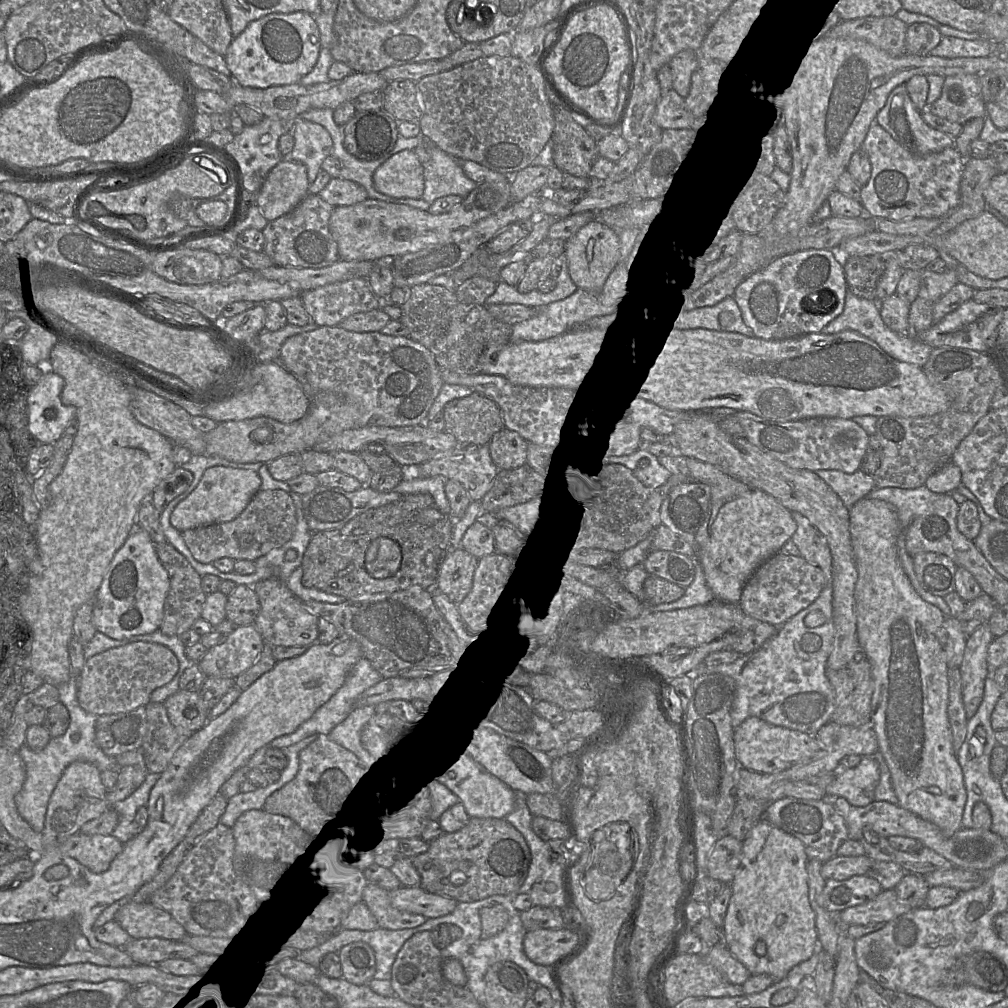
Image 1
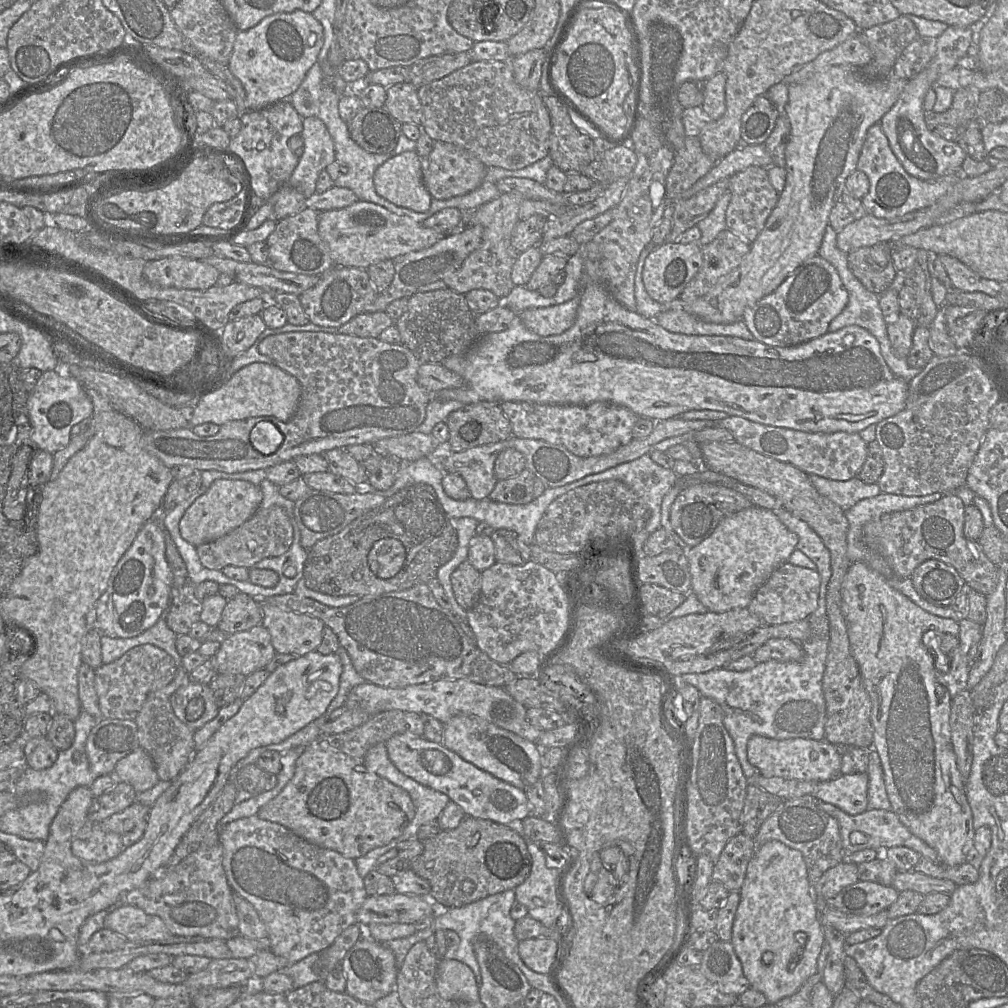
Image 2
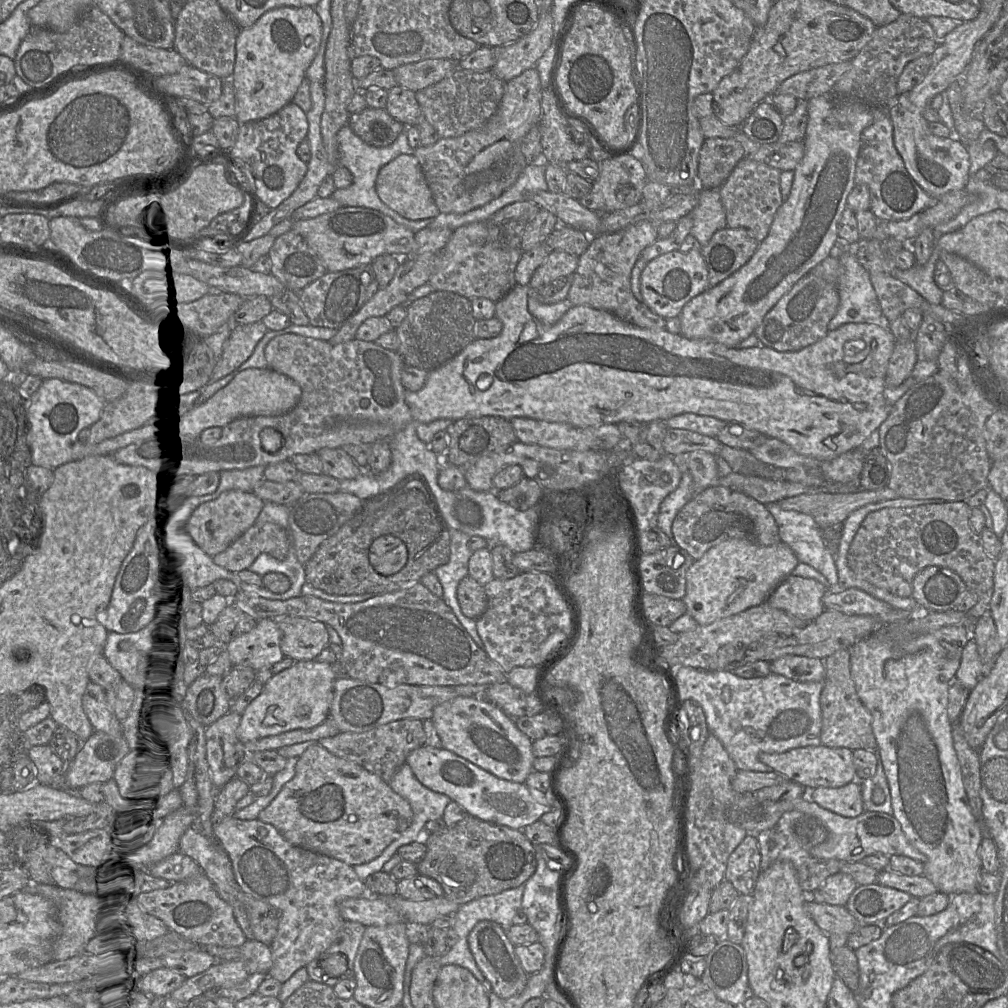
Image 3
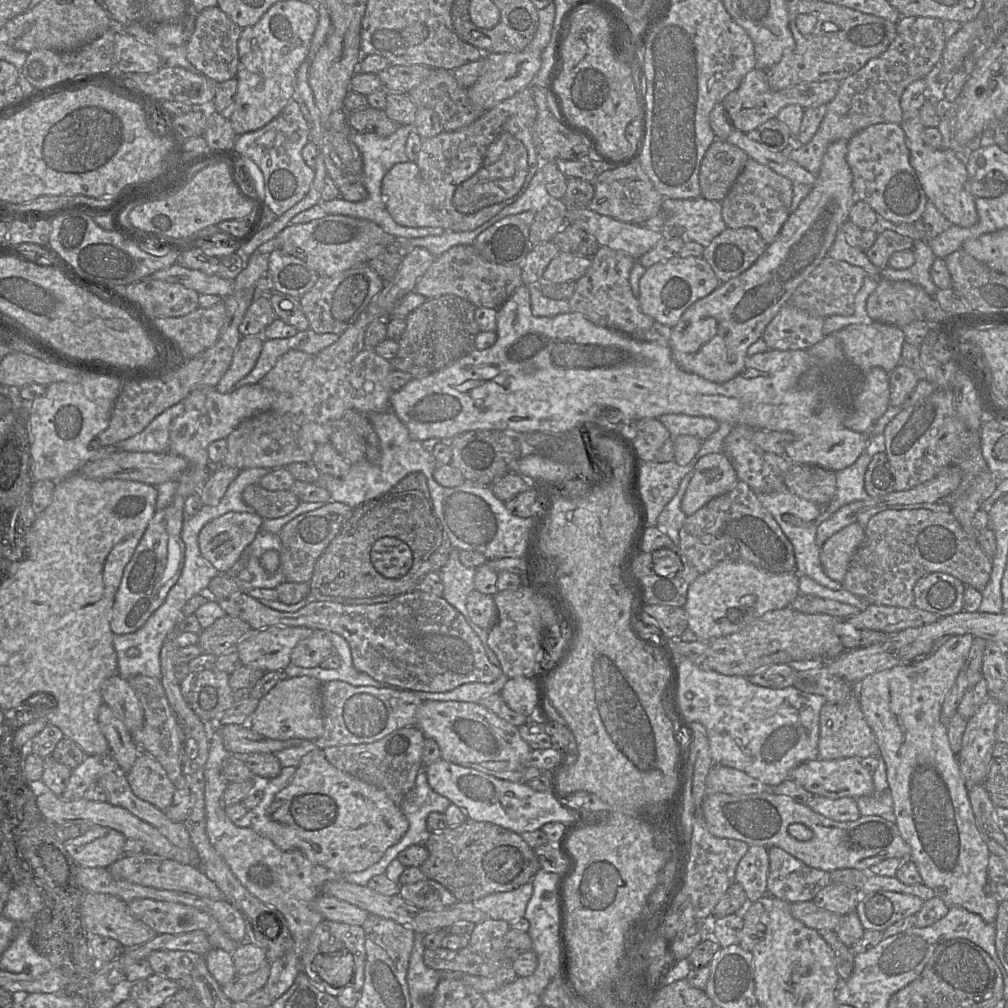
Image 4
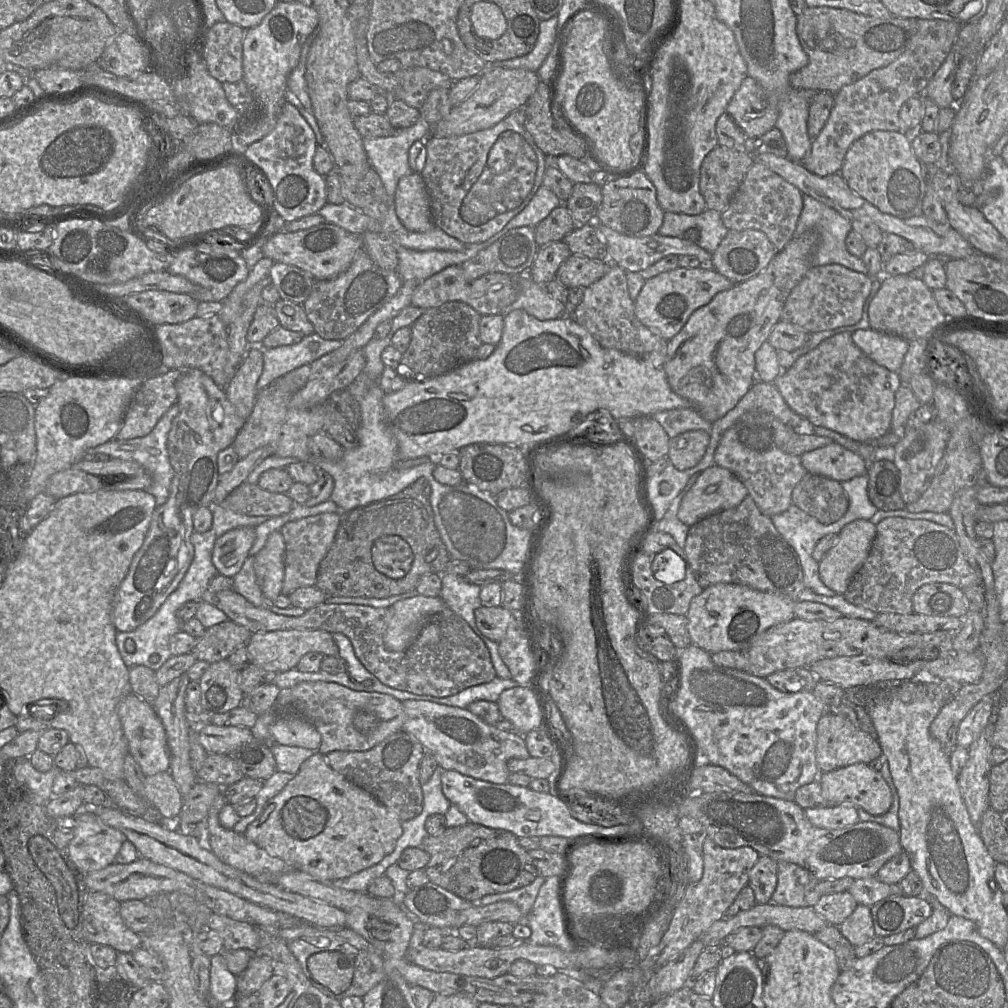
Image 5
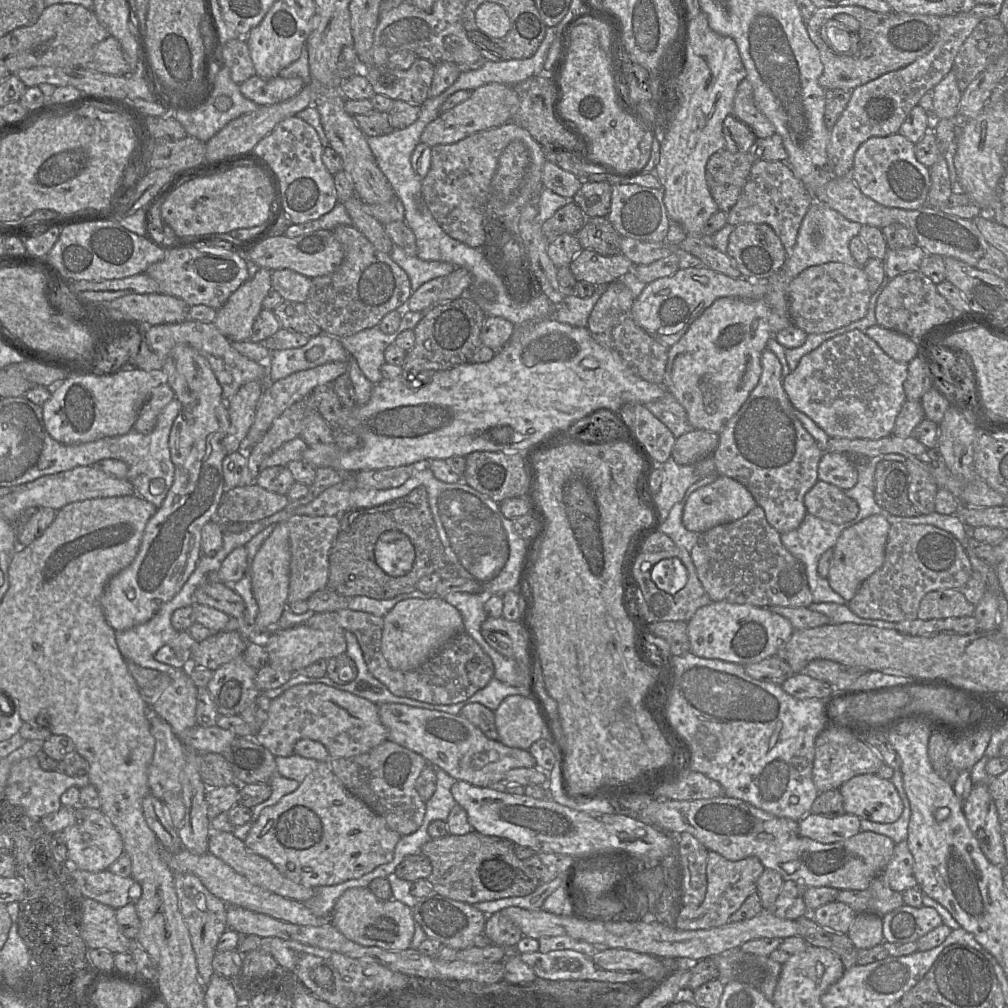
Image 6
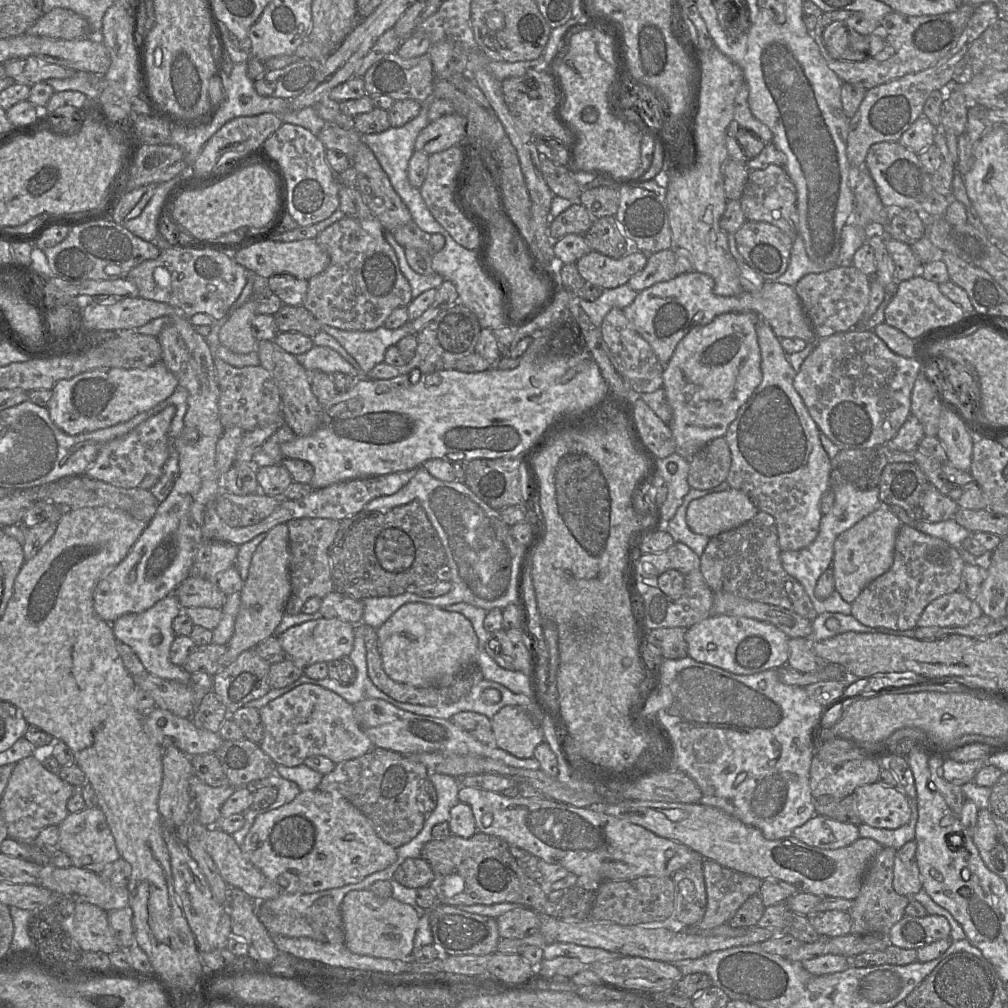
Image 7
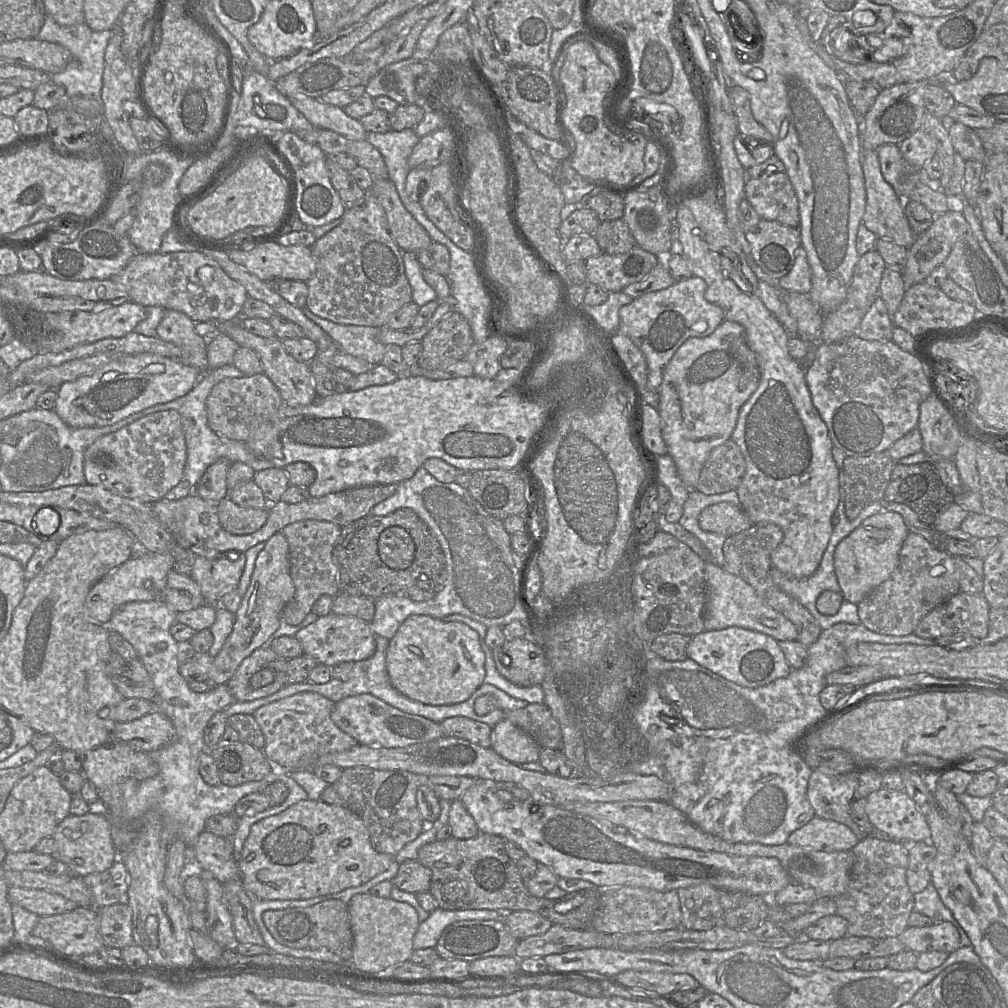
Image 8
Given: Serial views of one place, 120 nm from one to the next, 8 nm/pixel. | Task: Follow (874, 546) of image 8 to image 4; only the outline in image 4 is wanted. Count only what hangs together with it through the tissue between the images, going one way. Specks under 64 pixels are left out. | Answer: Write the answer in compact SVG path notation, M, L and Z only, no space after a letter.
M854 522L833 534L821 547L820 562L824 573L842 583L848 566L865 537L865 531Z

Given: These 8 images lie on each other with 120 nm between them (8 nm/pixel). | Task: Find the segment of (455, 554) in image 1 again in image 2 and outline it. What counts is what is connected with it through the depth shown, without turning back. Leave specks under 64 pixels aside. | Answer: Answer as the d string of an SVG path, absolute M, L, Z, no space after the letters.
M465 560L451 574L451 584L459 605L466 611L472 609L480 597L481 572Z

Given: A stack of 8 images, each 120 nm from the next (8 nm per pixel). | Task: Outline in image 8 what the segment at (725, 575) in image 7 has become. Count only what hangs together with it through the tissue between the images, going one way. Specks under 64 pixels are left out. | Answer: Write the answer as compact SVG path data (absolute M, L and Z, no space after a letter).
M771 523L752 524L750 528L738 534L728 536L723 544L724 567L727 572L734 574L756 591L757 595L776 611L790 620L797 630L797 640L806 647L810 647L819 638L822 629L814 616L797 600L783 592L770 575L771 553L783 540L781 528Z

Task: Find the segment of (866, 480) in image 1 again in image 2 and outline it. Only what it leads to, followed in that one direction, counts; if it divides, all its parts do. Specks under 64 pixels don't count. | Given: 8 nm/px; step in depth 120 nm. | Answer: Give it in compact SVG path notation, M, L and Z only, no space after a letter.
M809 475L809 479L821 495L836 503L844 511L862 499L875 497L881 493L877 484L864 483L857 476L846 481L831 480L818 475Z

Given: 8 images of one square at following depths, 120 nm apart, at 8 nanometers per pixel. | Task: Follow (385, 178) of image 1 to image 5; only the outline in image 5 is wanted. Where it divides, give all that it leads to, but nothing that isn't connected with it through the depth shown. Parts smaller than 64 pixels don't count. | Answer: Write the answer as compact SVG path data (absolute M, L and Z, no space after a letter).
M411 172L399 180L395 210L401 223L410 231L427 232L435 227L427 188L420 173Z

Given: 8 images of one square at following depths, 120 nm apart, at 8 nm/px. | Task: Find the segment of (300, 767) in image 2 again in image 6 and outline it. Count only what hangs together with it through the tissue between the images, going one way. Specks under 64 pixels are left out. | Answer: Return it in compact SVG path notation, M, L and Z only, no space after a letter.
M326 761L319 762L317 768L306 776L295 791L282 797L275 805L264 808L244 843L250 851L271 861L288 879L316 888L358 879L378 866L389 863L401 837L387 826L382 817L343 786Z

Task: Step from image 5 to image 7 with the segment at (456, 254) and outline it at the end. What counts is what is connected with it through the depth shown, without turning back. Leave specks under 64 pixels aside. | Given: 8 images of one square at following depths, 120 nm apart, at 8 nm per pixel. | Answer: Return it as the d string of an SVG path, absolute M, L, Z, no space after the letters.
M385 231L384 238L395 251L399 268L410 284L412 299L418 297L426 290L437 289L443 283L444 279L437 273L429 275L416 273L407 262L404 247L395 240L390 231Z

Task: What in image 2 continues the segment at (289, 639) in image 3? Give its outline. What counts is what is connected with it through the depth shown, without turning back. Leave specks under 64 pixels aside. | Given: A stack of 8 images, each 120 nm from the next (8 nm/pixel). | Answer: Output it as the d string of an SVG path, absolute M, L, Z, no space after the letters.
M267 602L262 603L262 623L270 633L272 645L277 653L302 656L318 648L326 625L318 618L284 610Z

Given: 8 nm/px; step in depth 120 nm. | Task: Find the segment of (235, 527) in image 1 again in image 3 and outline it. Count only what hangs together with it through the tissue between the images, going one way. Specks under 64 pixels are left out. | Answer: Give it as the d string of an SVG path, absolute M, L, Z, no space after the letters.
M253 524L227 549L212 557L213 562L233 573L246 570L262 553L284 560L288 554L286 530L278 524Z

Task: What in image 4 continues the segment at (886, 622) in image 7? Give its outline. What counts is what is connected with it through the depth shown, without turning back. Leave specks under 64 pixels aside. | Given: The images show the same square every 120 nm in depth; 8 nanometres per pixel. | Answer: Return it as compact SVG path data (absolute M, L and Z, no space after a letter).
M912 509L912 510L884 510L870 518L866 527L864 528L865 537L861 545L858 547L854 556L852 557L848 566L846 575L842 582L842 587L850 592L851 594L864 599L870 604L881 605L881 606L893 606L908 608L913 606L913 587L917 580L922 576L933 573L942 572L947 573L959 581L965 586L971 586L981 591L987 584L992 569L991 559L982 551L980 545L976 540L970 539L962 529L961 525L951 512L934 512L928 509Z

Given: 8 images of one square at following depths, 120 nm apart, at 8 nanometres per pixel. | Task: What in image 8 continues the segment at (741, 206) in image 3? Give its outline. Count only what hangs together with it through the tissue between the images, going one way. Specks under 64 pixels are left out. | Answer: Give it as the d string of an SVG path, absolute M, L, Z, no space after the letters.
M785 172L766 178L749 178L744 187L745 199L761 219L799 228L798 199Z

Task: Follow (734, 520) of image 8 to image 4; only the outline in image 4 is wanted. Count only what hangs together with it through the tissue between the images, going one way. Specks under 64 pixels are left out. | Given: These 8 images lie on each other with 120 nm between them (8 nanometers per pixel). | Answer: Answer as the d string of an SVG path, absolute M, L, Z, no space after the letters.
M723 452L704 455L694 466L681 509L690 516L713 498L731 491L738 482L734 467Z

